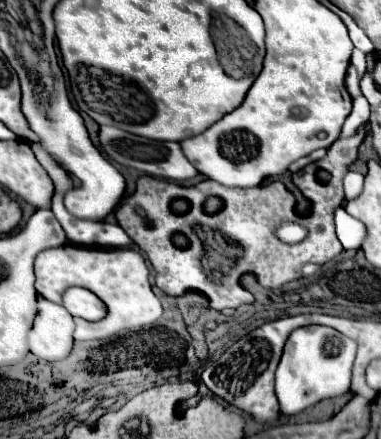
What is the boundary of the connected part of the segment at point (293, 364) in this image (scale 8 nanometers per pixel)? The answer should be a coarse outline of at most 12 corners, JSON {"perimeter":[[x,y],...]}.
{"perimeter":[[300,327],[276,369],[284,415],[350,391],[356,343]]}

